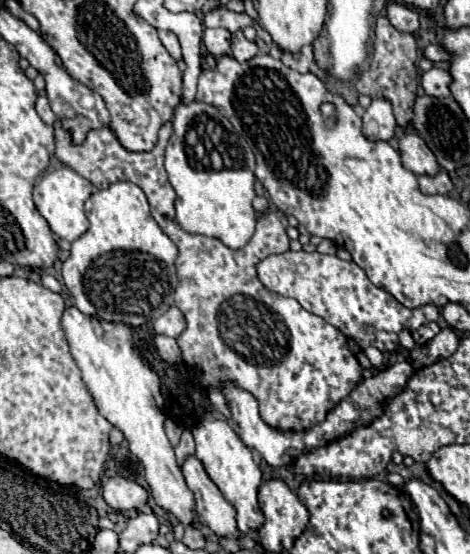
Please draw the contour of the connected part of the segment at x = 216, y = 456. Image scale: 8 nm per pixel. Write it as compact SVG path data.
M198 422L192 428L194 440L196 440L196 458L204 464L206 474L212 478L212 482L220 488L224 498L236 508L236 520L242 534L246 534L248 528L260 528L264 522L264 514L258 504L258 486L262 480L260 468L254 462L252 452L244 446L244 442L238 438L238 434L232 430L228 422Z

